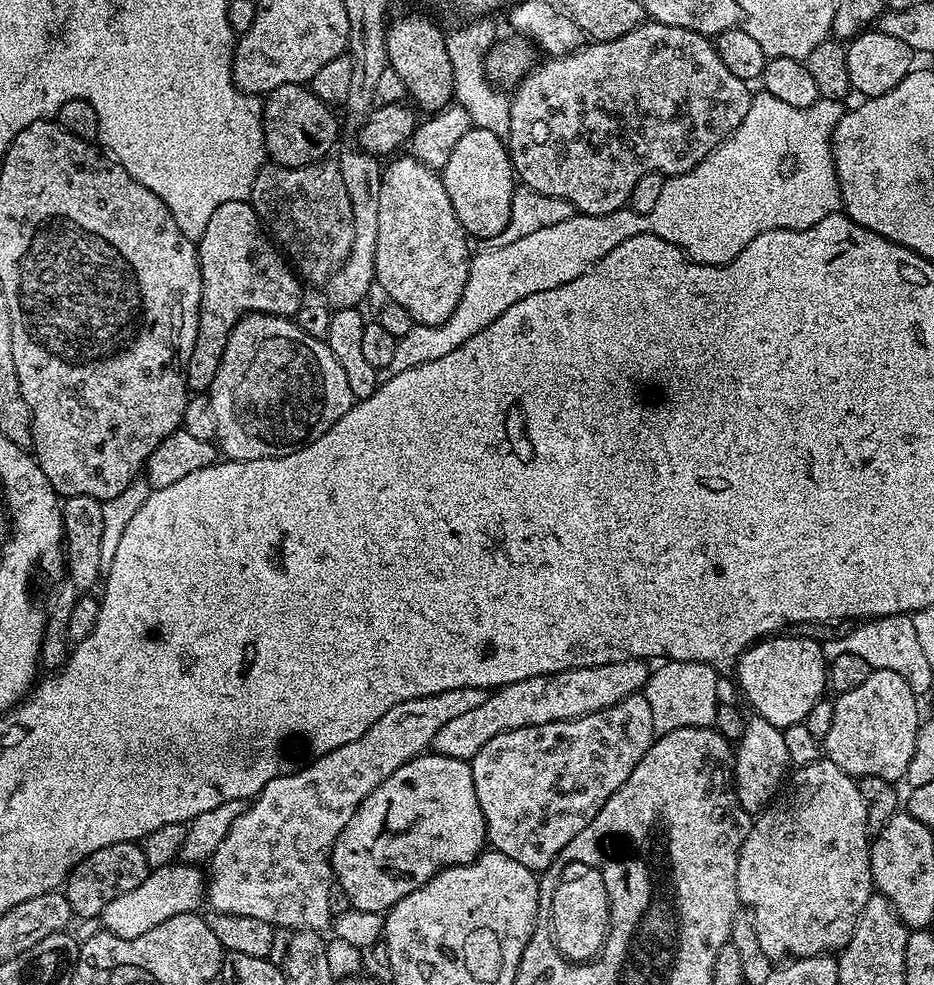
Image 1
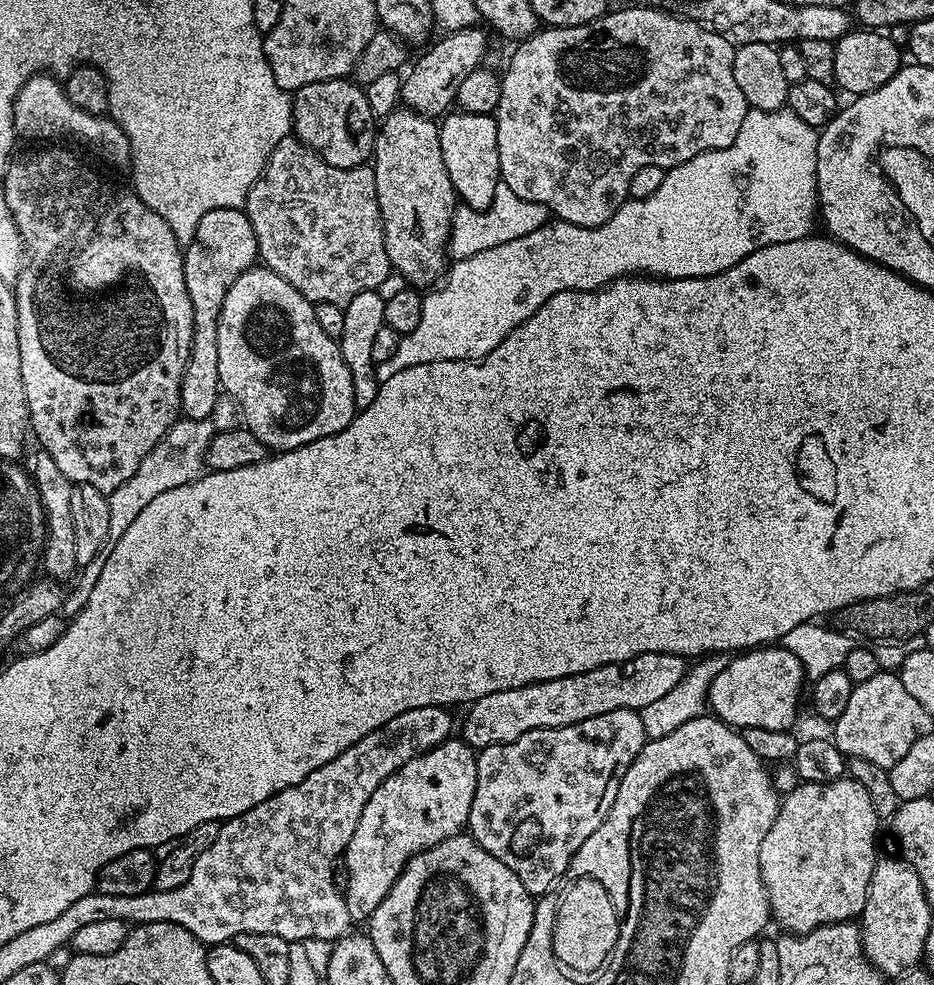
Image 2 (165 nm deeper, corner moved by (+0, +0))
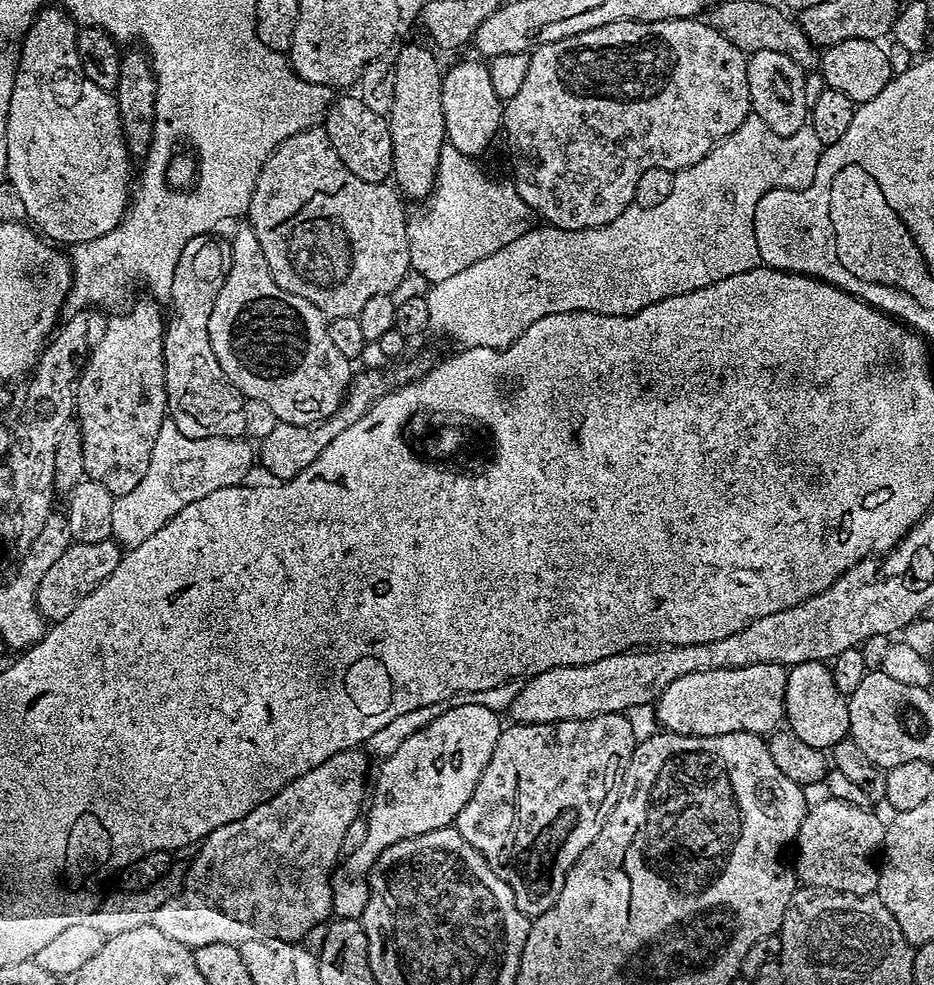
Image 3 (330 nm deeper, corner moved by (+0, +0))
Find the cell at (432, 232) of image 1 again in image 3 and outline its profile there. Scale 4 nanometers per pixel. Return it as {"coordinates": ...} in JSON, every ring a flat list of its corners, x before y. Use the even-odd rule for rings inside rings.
{"coordinates":[[408,44,394,56,394,106,390,106,386,117,392,143,391,179,401,197,409,201,423,201,432,195,437,181,439,155,446,143,440,93,442,67,436,61,437,53,428,48,420,44]]}

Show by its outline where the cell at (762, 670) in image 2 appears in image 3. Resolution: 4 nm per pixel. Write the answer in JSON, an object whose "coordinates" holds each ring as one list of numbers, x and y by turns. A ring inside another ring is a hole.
{"coordinates":[[755,664,741,668,706,670,670,682,654,707,659,727,683,736,713,736,735,732,768,734,781,727,788,668,783,664]]}

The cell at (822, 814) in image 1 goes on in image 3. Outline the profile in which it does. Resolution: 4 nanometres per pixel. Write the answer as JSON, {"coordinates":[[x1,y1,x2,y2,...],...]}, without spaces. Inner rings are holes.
{"coordinates":[[823,799,813,803,804,813,804,821,794,841,794,871,799,883,812,890,873,895,880,887,878,857,884,846,885,821,880,821,868,808,859,808,841,800]]}

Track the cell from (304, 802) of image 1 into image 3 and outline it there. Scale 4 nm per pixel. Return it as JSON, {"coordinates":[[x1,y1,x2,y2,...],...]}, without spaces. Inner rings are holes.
{"coordinates":[[348,748,344,752,334,754,334,758,322,762,322,766,302,774,294,782,290,782,285,788,278,790,278,794,274,794,274,798,270,798,266,802,262,802,262,806,250,810,250,814,246,814,246,818,238,818,234,822,226,822,226,826,218,826,218,830,211,832,199,845,200,853,193,858,192,865,190,863,187,865,184,889,174,898,170,898,170,902,158,906,158,910,154,910,150,923,158,930,162,930,162,934,174,938,174,942,182,942,193,950,198,946,210,946,210,942,226,942,239,946,242,942,250,942,254,938,278,938,289,942,300,942,303,941,300,939,307,932,314,931,320,923,323,925,332,916,332,874,341,859,342,837,346,834,346,829,350,827,350,822,361,819,362,809,366,804,364,779,368,776,369,757,367,755,364,757,362,753,360,748]]}

